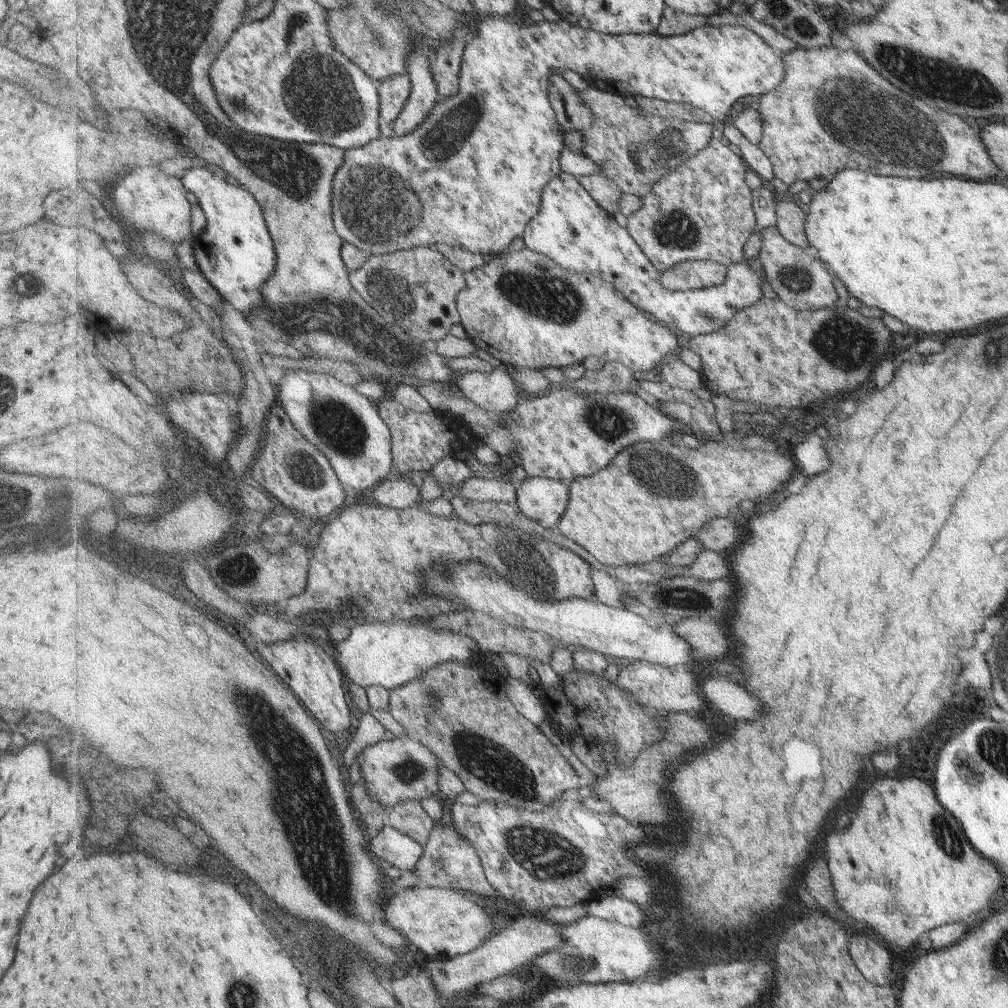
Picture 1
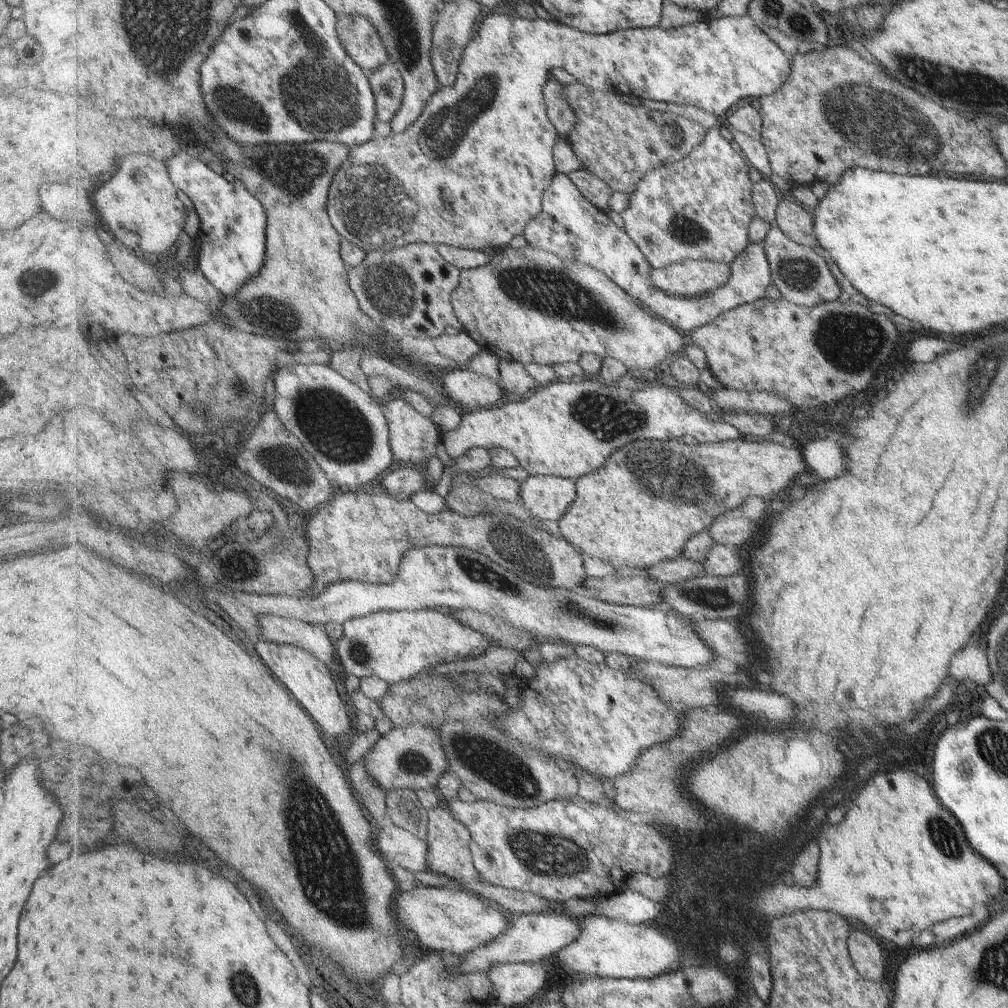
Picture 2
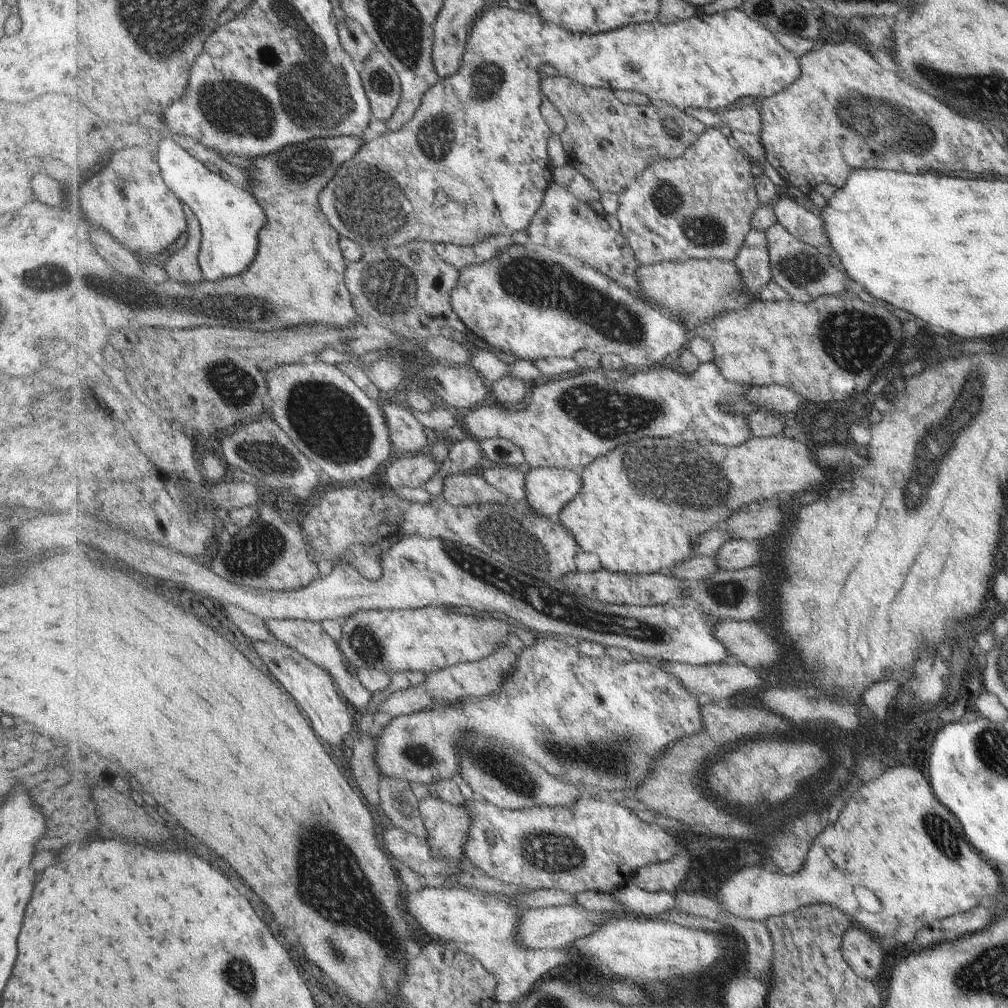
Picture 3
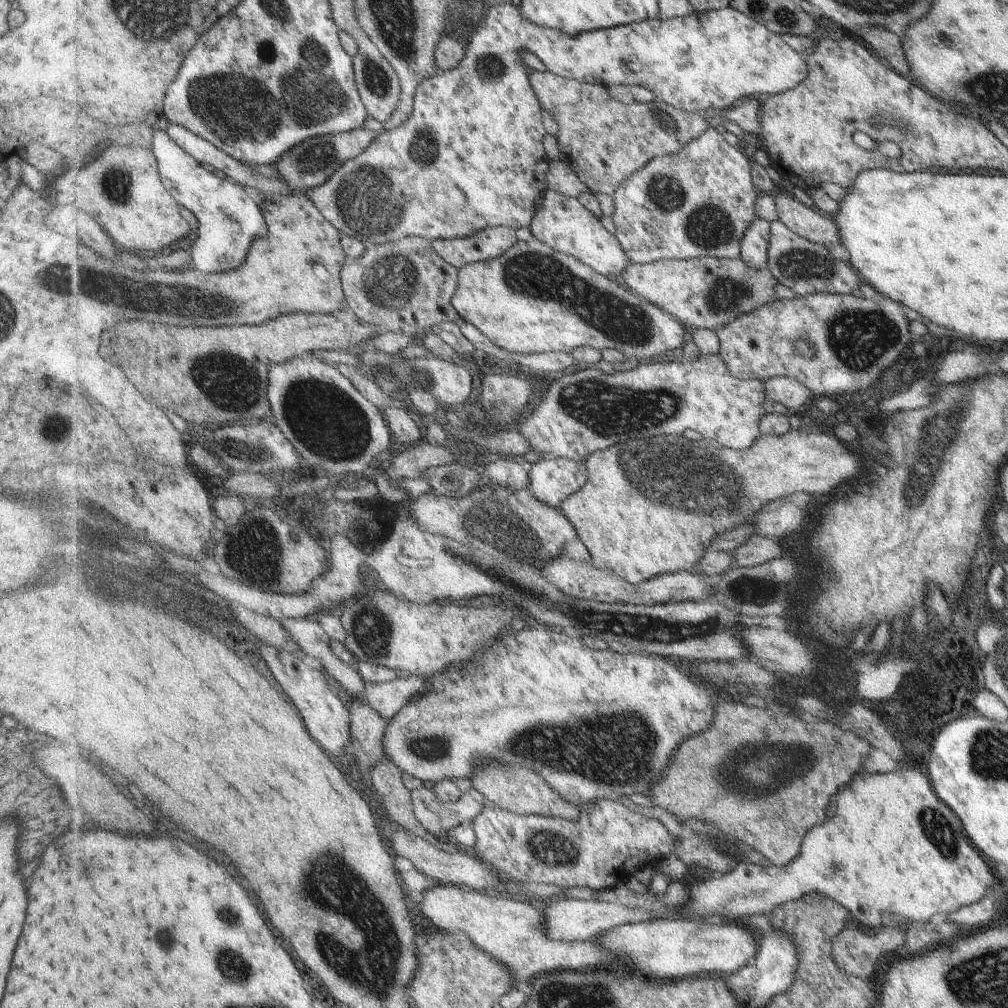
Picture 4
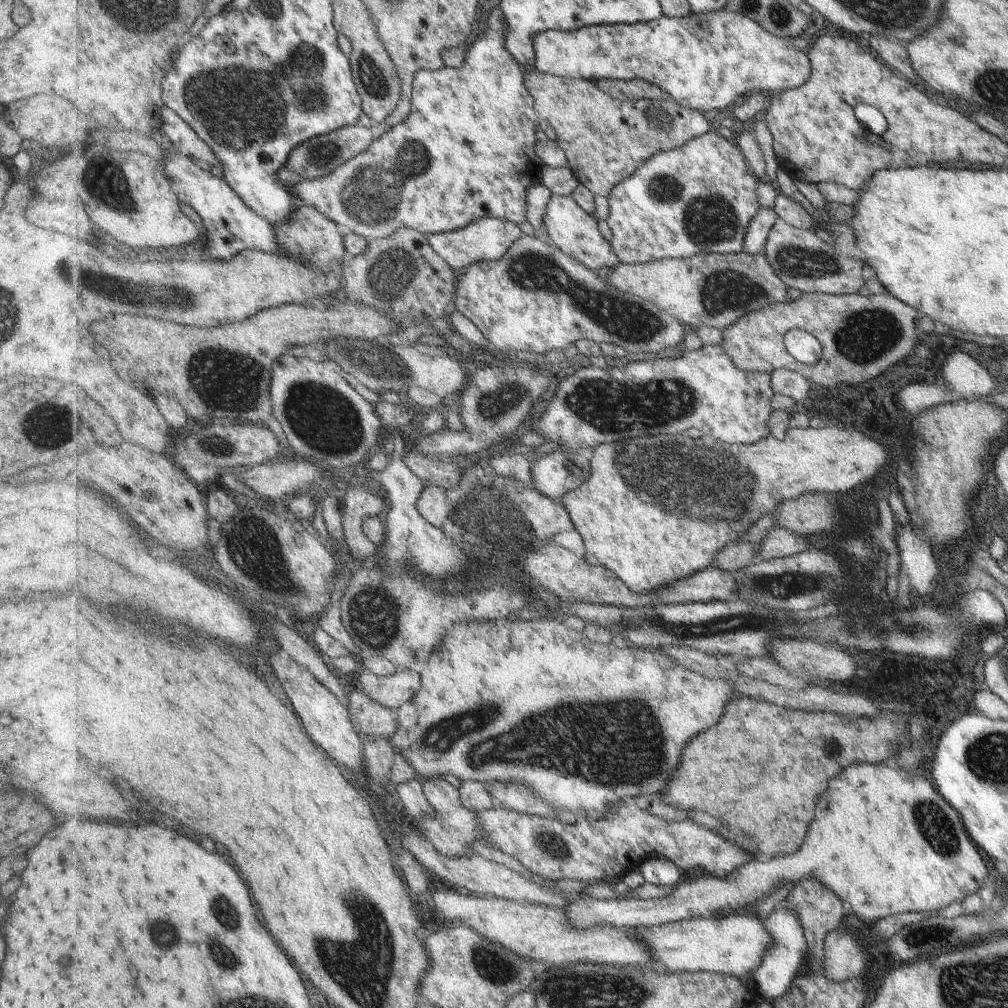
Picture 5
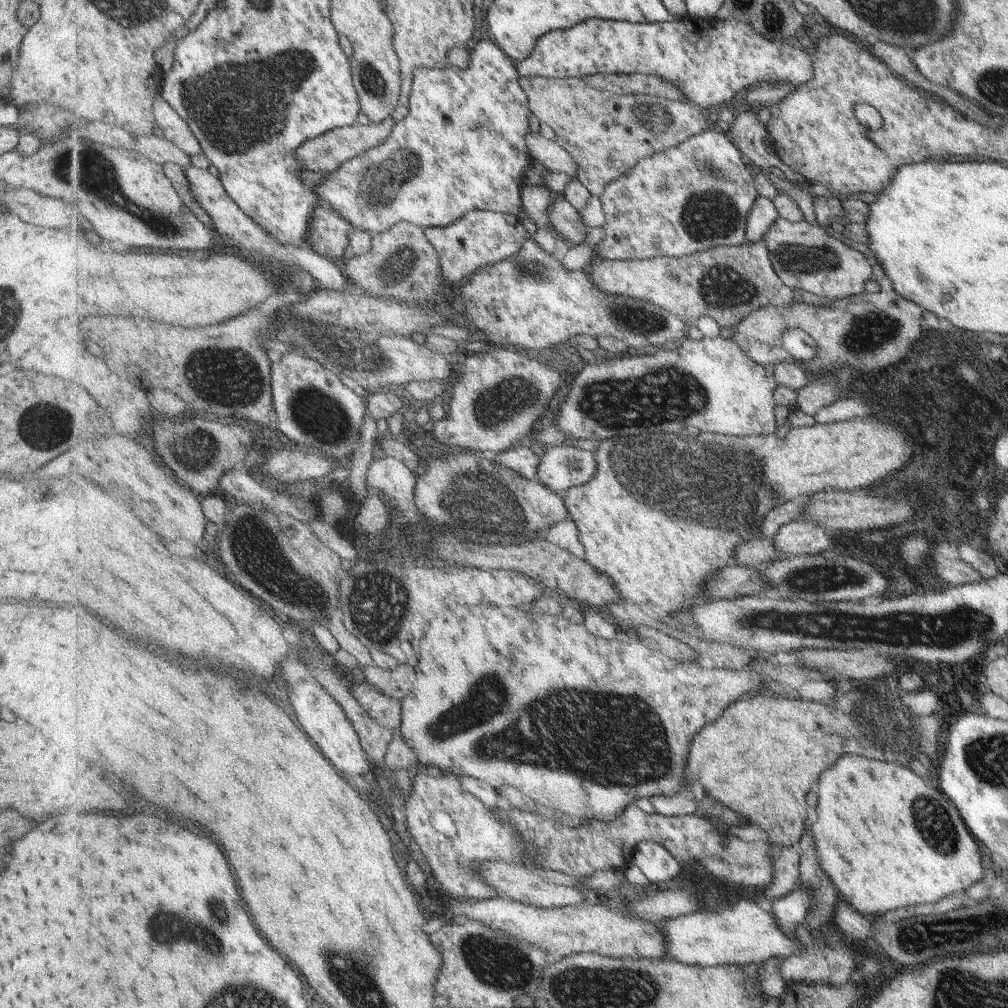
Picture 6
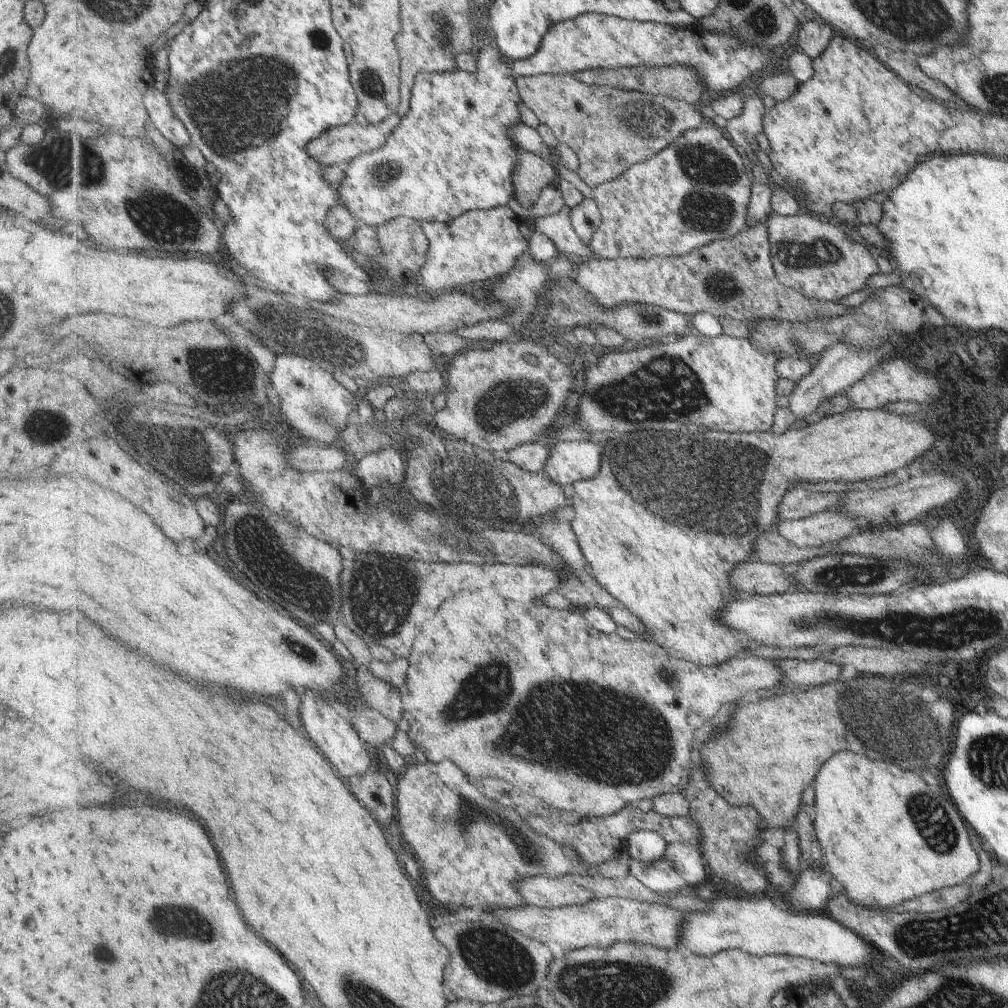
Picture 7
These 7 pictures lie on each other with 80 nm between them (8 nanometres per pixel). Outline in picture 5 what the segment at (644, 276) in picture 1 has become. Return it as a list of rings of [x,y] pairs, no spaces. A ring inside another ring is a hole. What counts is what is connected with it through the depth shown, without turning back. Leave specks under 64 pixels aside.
[[[552,195],[544,218],[544,230],[551,245],[598,272],[610,271],[621,263],[614,244],[601,234],[597,219],[579,206],[572,196]],[[759,207],[747,226],[745,241],[742,242],[742,252],[750,255],[765,254],[765,244],[776,220],[778,217],[772,208],[761,209]]]

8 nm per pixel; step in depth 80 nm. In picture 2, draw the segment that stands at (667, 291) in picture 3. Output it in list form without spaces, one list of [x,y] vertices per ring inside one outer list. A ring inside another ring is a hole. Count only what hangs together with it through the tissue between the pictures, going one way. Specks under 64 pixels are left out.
[[[691,259],[652,270],[656,287],[682,297],[702,297],[726,285],[733,271],[730,265],[709,259]]]

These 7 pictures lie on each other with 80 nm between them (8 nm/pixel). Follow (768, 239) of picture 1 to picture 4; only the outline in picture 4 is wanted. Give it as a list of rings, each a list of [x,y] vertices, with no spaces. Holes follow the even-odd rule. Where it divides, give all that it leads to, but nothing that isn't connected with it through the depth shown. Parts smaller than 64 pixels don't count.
[[[779,220],[771,222],[766,268],[779,284],[793,290],[797,297],[807,297],[811,293],[850,294],[858,288],[860,278],[849,262],[825,258],[825,254],[823,246],[793,234]]]

